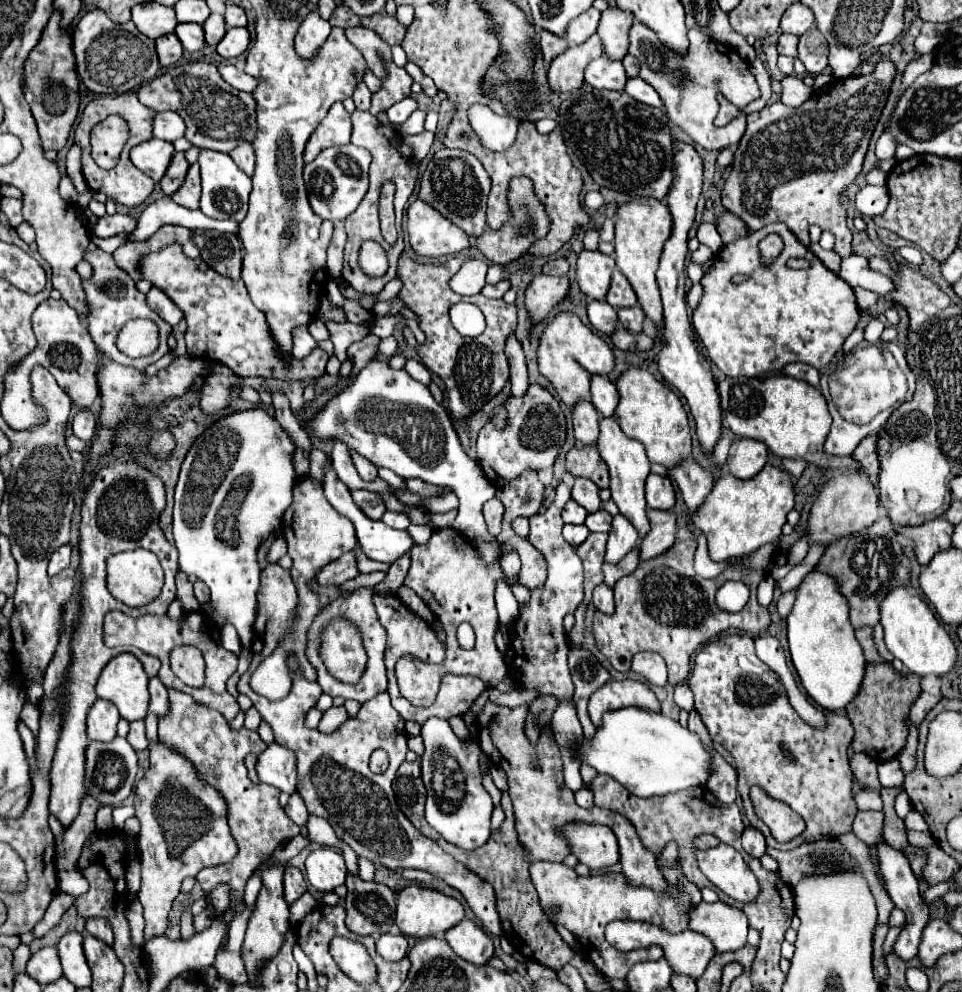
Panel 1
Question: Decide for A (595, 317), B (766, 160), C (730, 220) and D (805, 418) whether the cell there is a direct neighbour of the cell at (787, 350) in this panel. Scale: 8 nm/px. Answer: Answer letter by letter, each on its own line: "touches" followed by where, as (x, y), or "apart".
A: apart
B: touches (788, 228)
C: touches (738, 238)
D: touches (754, 376)

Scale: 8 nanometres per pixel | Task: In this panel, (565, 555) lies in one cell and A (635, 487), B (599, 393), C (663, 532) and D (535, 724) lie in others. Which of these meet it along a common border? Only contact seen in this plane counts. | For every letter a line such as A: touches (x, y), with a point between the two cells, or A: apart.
A: apart
B: apart
C: apart
D: touches (551, 697)

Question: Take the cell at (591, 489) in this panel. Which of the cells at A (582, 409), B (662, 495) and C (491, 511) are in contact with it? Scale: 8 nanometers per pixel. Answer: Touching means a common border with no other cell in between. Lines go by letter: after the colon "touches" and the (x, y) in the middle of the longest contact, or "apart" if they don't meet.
A: apart
B: apart
C: apart

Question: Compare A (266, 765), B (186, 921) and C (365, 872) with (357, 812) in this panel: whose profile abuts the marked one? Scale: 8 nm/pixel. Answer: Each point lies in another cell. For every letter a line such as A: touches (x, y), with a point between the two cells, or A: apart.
A: touches (296, 761)
B: apart
C: touches (368, 859)

